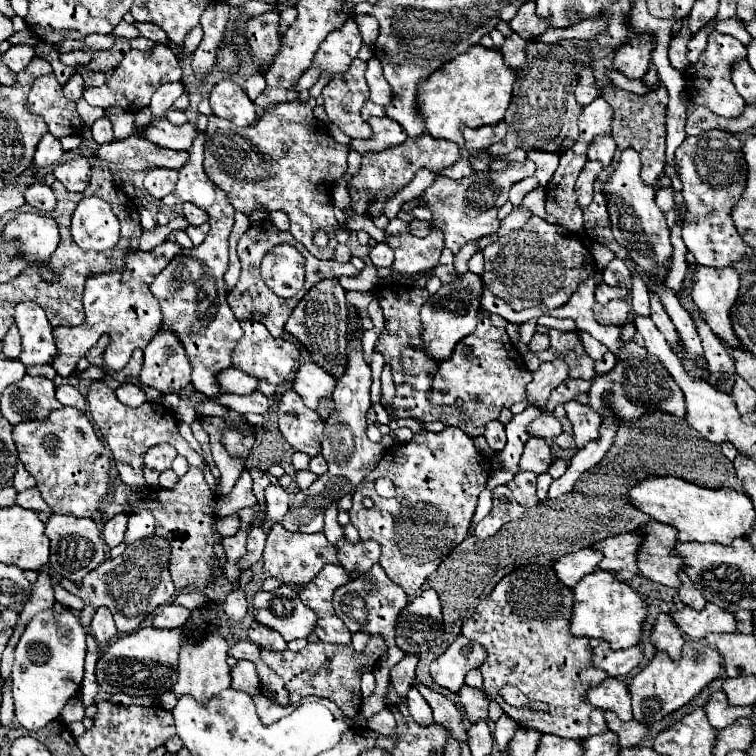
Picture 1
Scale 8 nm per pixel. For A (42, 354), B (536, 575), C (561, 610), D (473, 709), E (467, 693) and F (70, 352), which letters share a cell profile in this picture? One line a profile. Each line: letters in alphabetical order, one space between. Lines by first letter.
A
B C
D E
F

